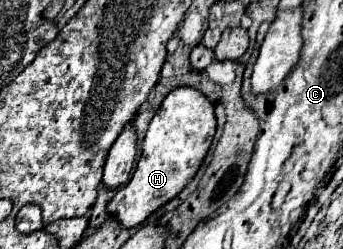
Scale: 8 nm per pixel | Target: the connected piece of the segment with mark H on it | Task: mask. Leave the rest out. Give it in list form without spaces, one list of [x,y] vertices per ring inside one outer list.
[[[177,87],[165,97],[153,121],[149,123],[145,141],[141,145],[141,157],[135,165],[131,181],[117,189],[111,201],[115,217],[123,227],[135,227],[143,223],[191,183],[211,147],[215,129],[215,105],[201,91],[193,87]]]

